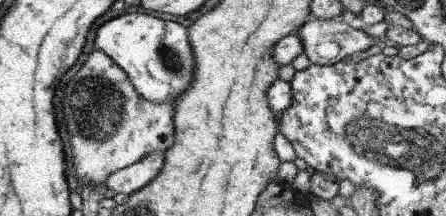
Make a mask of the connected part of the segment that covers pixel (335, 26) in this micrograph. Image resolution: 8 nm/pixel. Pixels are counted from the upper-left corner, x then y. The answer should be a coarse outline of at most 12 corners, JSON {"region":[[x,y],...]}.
{"region":[[338,18],[310,19],[296,34],[311,63],[333,66],[378,37]]}

